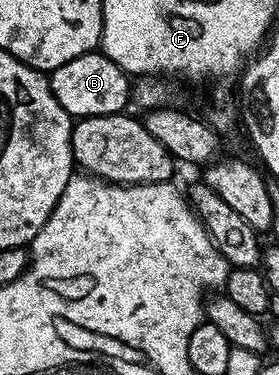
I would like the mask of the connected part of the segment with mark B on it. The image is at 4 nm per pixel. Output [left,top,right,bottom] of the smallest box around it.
[49,51,132,119]

